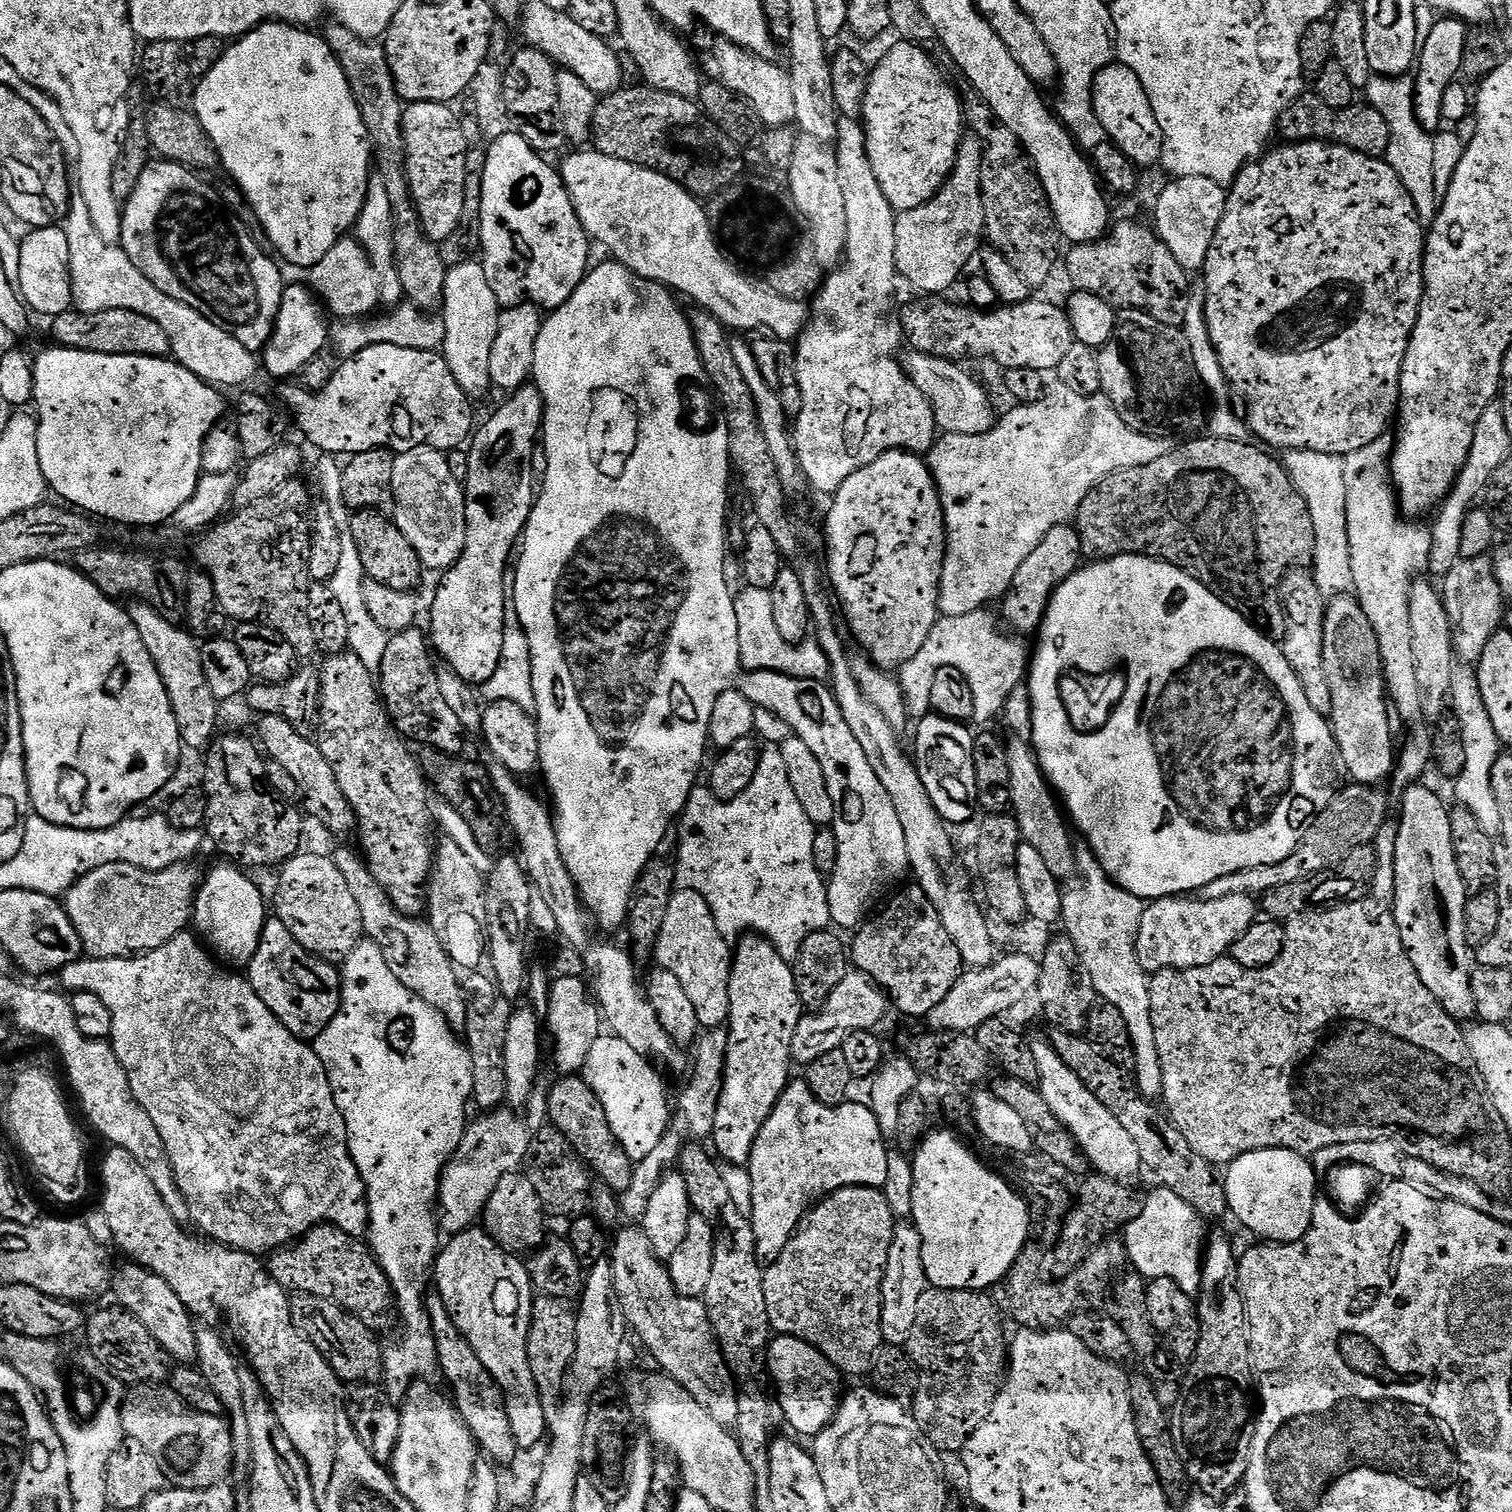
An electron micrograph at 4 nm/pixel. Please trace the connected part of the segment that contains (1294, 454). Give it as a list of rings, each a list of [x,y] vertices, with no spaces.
[[[1298,448],[1283,453],[1282,463],[1298,494],[1306,498],[1310,522],[1314,522],[1314,550],[1310,571],[1325,597],[1335,598],[1352,588],[1350,534],[1346,530],[1346,466],[1343,456],[1318,454]]]

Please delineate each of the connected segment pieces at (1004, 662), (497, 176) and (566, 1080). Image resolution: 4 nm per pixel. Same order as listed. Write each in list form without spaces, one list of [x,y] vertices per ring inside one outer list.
[[[992,610],[940,616],[930,630],[922,650],[918,650],[918,654],[905,660],[902,665],[902,671],[908,675],[906,699],[909,713],[917,717],[929,715],[930,686],[934,686],[934,674],[938,674],[942,666],[954,666],[970,677],[973,688],[978,690],[979,719],[992,720],[995,716],[997,719],[1003,713],[1010,694],[1014,694],[1014,690],[1025,683],[1030,672],[1029,649],[1027,652],[1019,644],[1019,639],[1013,638],[1007,631],[1000,632],[1000,628],[1001,621]]]
[[[517,131],[504,134],[497,140],[491,141],[488,145],[485,176],[482,178],[480,252],[482,253],[482,263],[486,270],[486,282],[490,282],[490,290],[494,290],[494,294],[502,306],[527,302],[535,304],[541,310],[558,309],[572,297],[574,290],[583,282],[585,276],[590,271],[590,263],[588,264],[588,244],[590,245],[590,237],[585,232],[584,226],[576,213],[576,206],[564,185],[563,178],[560,177],[559,171],[555,167],[551,168],[544,160],[547,159],[541,153],[537,152],[536,149],[532,148],[530,142],[526,142],[526,138],[522,138]]]
[[[565,1075],[557,1080],[558,1082],[552,1090],[547,1091],[547,1119],[550,1121],[551,1127],[558,1129],[567,1140],[572,1142],[572,1146],[581,1160],[597,1177],[600,1175],[604,1179],[601,1181],[607,1187],[617,1194],[625,1192],[630,1187],[634,1162],[610,1130],[610,1122],[598,1094],[594,1094],[592,1085],[583,1075]]]

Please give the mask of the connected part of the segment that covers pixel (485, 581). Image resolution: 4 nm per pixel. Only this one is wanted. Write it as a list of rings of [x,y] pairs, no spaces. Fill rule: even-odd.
[[[525,386],[516,389],[507,397],[508,400],[484,425],[475,429],[474,435],[471,437],[470,445],[467,449],[468,457],[470,458],[470,478],[467,484],[464,485],[464,497],[466,498],[466,546],[462,550],[459,558],[452,563],[451,568],[443,573],[444,576],[440,580],[440,585],[436,588],[436,597],[432,600],[432,632],[430,631],[430,644],[434,649],[435,655],[447,667],[452,668],[473,686],[483,686],[487,680],[494,678],[494,670],[498,670],[498,662],[502,658],[502,638],[504,637],[504,615],[510,606],[510,596],[506,591],[506,581],[510,576],[510,561],[514,556],[514,549],[517,547],[518,541],[524,535],[524,527],[528,524],[528,519],[532,513],[532,505],[534,503],[534,488],[532,492],[532,455],[537,455],[538,441],[542,436],[542,421],[544,418],[544,399],[541,398],[540,392],[535,386]]]

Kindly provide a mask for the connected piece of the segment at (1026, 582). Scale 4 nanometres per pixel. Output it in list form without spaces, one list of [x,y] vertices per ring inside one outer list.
[[[1068,524],[1054,526],[1054,530],[1050,530],[1050,534],[1046,534],[1046,538],[1038,542],[1038,546],[1034,546],[1034,554],[1030,554],[1030,558],[1026,558],[1022,566],[1018,566],[1018,574],[1014,574],[1014,582],[1008,588],[1008,593],[1002,597],[1003,623],[1013,633],[1021,632],[1021,634],[1016,633],[1021,637],[1028,636],[1031,632],[1032,635],[1039,633],[1040,625],[1044,623],[1044,615],[1048,613],[1048,604],[1056,593],[1057,586],[1074,575],[1081,564],[1080,539],[1075,527]]]

